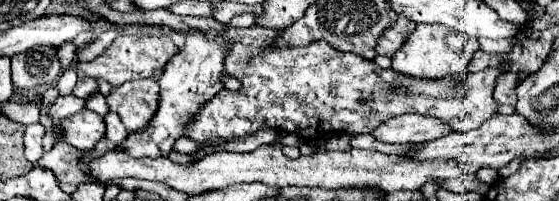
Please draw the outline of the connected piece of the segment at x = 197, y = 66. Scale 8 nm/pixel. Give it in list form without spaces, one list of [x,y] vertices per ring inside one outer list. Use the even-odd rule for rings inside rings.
[[[225,25],[221,29],[193,29],[191,33],[187,33],[185,47],[179,49],[175,57],[171,57],[163,75],[159,77],[159,109],[153,121],[147,129],[129,133],[127,141],[119,149],[127,151],[133,157],[159,157],[173,151],[173,143],[183,135],[183,125],[191,121],[197,109],[223,87],[223,59],[227,57],[227,51],[231,51],[231,41],[227,41],[225,45],[215,41],[225,35],[227,29],[229,27]]]

